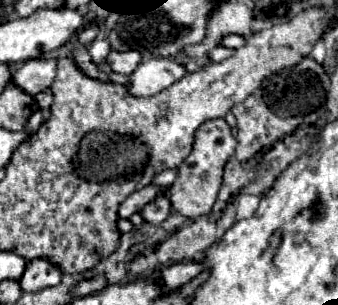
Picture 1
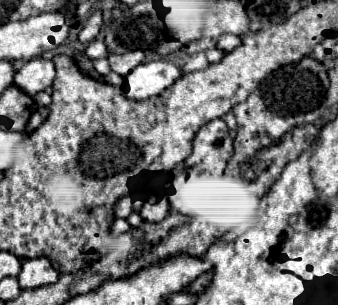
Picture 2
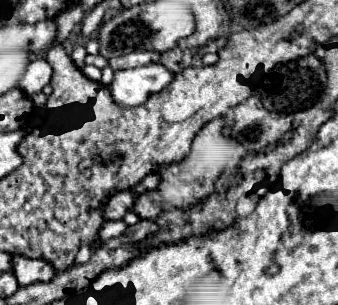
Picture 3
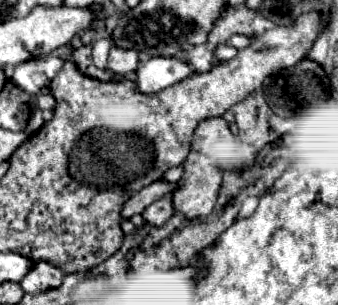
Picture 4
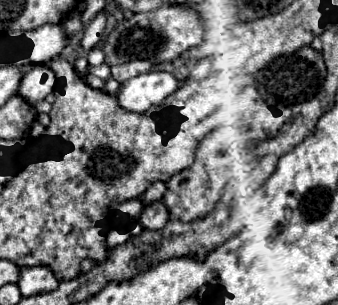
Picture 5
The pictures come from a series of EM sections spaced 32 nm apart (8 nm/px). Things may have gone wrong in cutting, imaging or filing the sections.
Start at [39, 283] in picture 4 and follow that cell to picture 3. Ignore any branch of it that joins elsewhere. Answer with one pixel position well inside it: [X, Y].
[28, 272]

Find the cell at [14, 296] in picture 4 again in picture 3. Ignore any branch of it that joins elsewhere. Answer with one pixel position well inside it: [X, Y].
[6, 286]

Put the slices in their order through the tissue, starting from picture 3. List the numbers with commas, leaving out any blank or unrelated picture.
3, 5, 2, 1, 4

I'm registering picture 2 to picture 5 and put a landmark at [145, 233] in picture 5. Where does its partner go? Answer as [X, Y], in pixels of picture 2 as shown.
[143, 224]

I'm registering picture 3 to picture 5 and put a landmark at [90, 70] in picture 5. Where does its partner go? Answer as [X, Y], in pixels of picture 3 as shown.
[88, 61]

